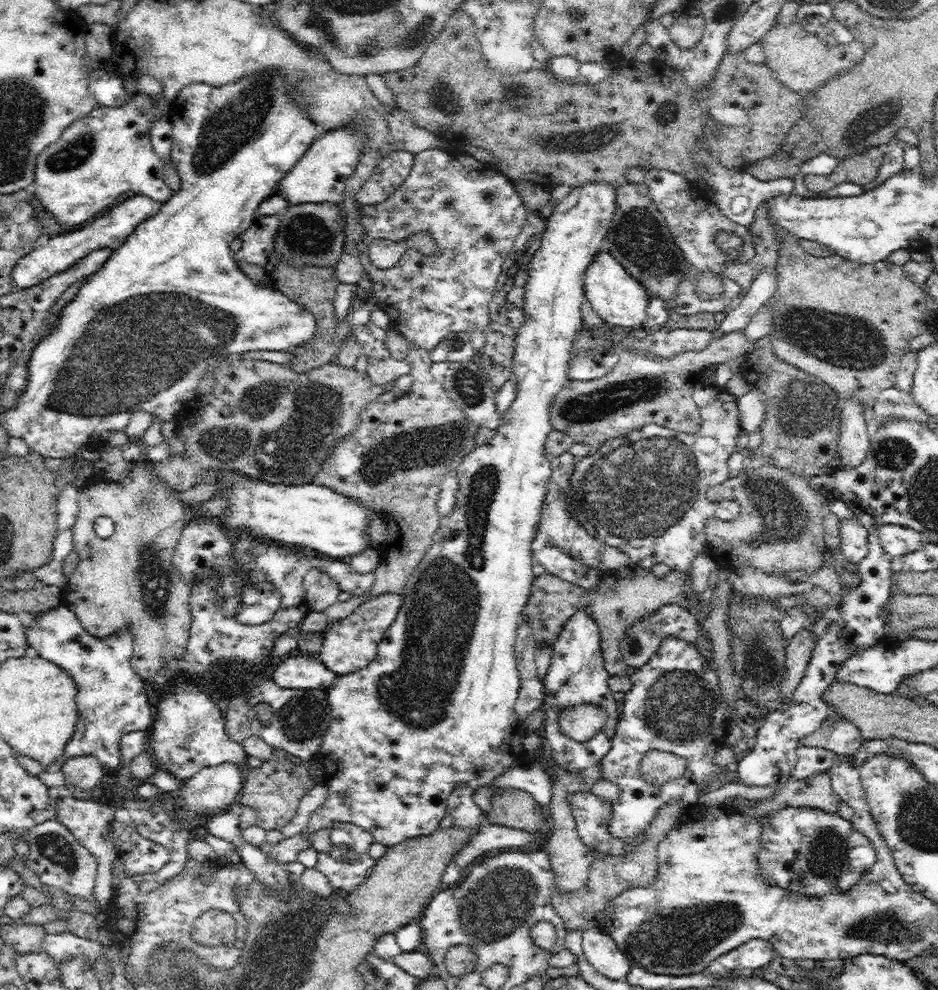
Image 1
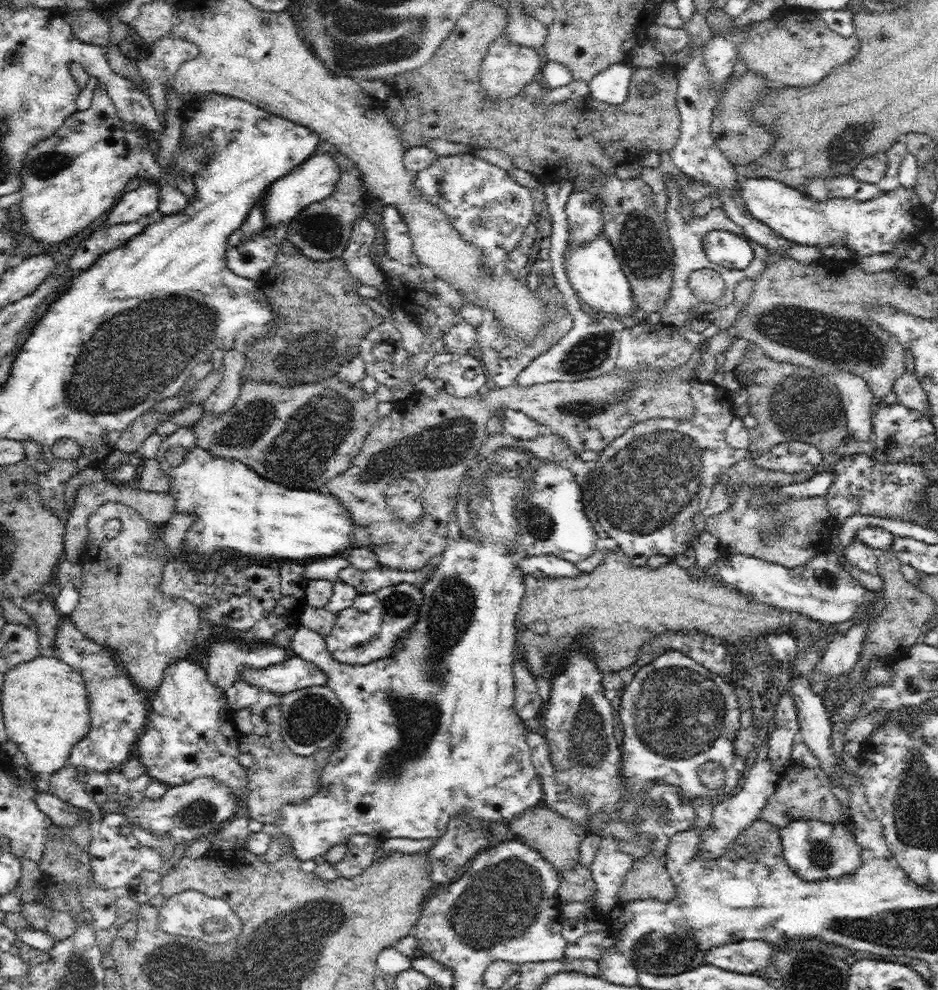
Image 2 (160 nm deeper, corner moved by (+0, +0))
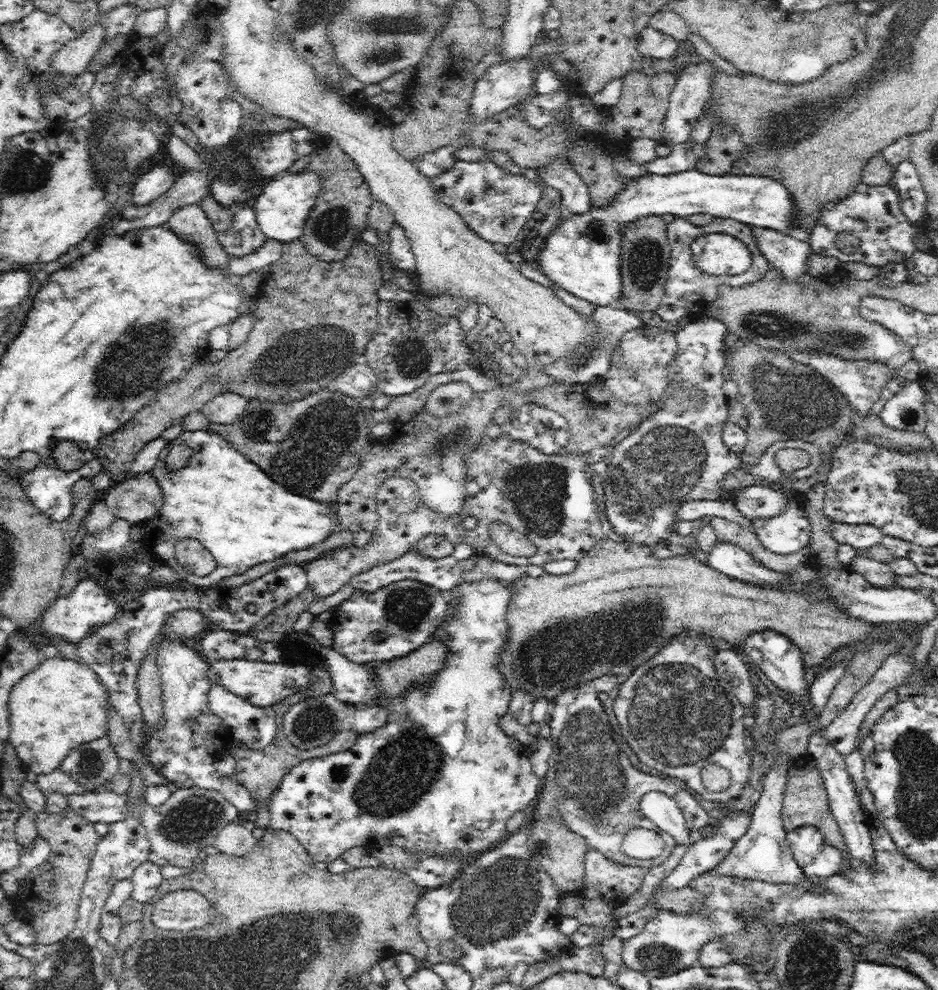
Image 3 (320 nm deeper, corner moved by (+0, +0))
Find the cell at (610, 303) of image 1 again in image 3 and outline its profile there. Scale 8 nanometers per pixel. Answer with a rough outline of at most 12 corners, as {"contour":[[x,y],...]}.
{"contour":[[698,169],[630,179],[565,213],[539,252],[596,307],[622,296],[620,228],[702,213],[780,232],[793,196],[767,176]]}

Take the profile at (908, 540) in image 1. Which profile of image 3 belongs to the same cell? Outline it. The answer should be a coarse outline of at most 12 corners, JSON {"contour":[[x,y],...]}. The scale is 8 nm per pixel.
{"contour":[[832,521],[833,537],[856,552],[881,544],[885,535],[871,524]]}

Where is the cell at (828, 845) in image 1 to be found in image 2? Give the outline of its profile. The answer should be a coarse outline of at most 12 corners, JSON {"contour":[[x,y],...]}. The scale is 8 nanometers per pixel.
{"contour":[[792,820],[783,857],[805,881],[838,879],[862,864],[844,823]]}

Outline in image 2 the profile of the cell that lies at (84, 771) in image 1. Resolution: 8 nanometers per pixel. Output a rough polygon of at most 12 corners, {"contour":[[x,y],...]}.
{"contour":[[68,762],[46,778],[49,791],[91,813],[92,839],[104,815],[81,778],[88,773]]}

